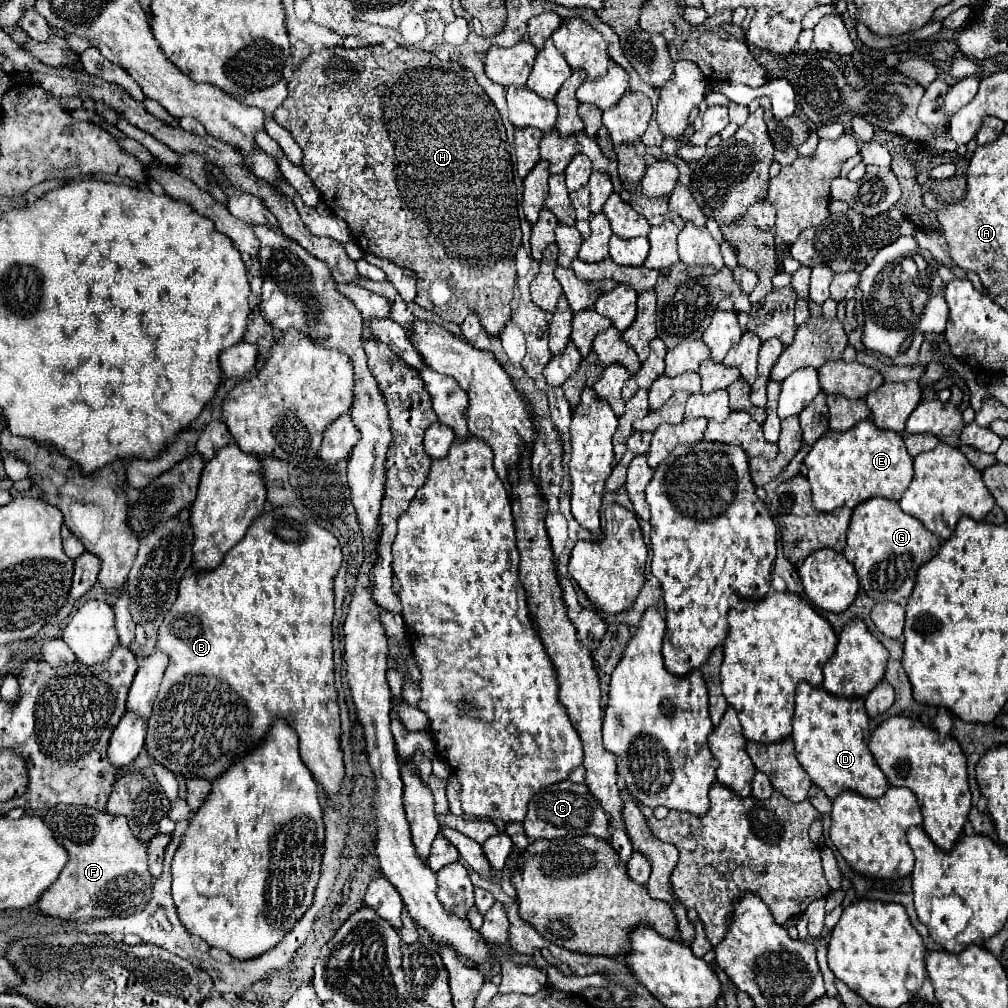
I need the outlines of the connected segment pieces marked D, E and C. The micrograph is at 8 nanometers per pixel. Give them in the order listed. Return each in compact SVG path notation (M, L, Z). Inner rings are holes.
M809 683L797 685L795 715L793 715L793 743L801 767L807 771L811 781L835 799L843 789L855 791L863 797L877 799L887 789L889 783L881 769L877 767L867 743L869 743L869 715L865 711L863 699L841 699L829 695L823 687L813 687Z
M871 419L859 421L855 427L851 427L845 433L835 433L835 431L825 433L805 457L805 467L807 467L807 479L811 483L811 493L813 493L813 507L823 513L831 513L837 507L853 509L871 497L899 501L913 479L913 459L907 453L903 437L895 431L885 431L875 427Z
M569 779L553 783L553 787L545 787L537 795L533 795L523 825L529 839L557 839L557 837L577 837L577 835L595 835L601 839L609 839L607 833L609 819L601 809L601 805L587 791L585 785L571 783Z

